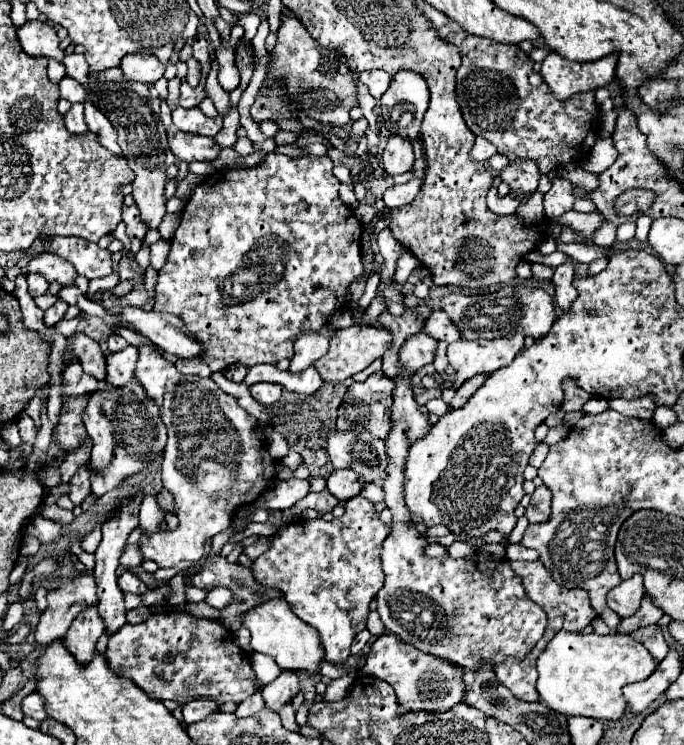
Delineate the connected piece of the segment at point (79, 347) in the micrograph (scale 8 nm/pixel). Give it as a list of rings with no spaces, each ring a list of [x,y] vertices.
[[[78,334],[72,342],[74,348],[74,358],[82,364],[84,372],[94,376],[96,380],[106,378],[106,354],[98,346],[96,340],[92,340],[86,334]]]

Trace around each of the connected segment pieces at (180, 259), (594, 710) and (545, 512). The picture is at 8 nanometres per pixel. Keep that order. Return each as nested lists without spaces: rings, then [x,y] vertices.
[[[268,154],[264,162],[260,162],[254,168],[224,168],[208,176],[204,182],[200,182],[190,200],[184,206],[180,226],[176,228],[172,246],[170,246],[170,256],[166,266],[158,272],[158,282],[156,282],[156,302],[154,310],[158,312],[170,312],[178,316],[188,332],[200,342],[202,346],[202,360],[210,366],[212,372],[218,372],[230,364],[244,364],[246,368],[254,364],[276,364],[280,358],[292,358],[294,356],[294,342],[302,332],[310,330],[320,330],[324,324],[330,322],[330,316],[346,306],[346,296],[348,296],[348,286],[362,274],[362,256],[360,256],[360,234],[362,234],[362,224],[358,222],[356,216],[344,206],[344,202],[338,196],[340,180],[332,174],[332,160],[328,156],[284,156],[284,154]]]
[[[560,630],[538,656],[536,690],[540,700],[566,716],[588,716],[596,720],[618,720],[626,712],[622,686],[648,678],[656,660],[636,640],[626,634],[582,634]]]
[[[540,486],[532,494],[532,502],[526,508],[526,518],[532,522],[546,522],[550,516],[550,490],[546,486]]]

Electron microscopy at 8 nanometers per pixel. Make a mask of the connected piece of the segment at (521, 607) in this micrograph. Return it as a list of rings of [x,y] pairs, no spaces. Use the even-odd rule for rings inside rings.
[[[406,424],[392,426],[388,438],[386,438],[386,450],[390,454],[390,474],[386,482],[382,484],[386,492],[386,506],[394,514],[394,530],[392,534],[384,540],[384,550],[382,550],[382,570],[386,574],[386,582],[382,590],[376,594],[378,600],[378,614],[382,614],[382,622],[386,630],[392,634],[400,636],[404,642],[416,646],[418,650],[430,652],[442,660],[450,660],[458,666],[464,668],[478,668],[480,662],[492,660],[492,662],[502,662],[502,658],[514,656],[514,658],[524,658],[532,648],[538,638],[542,638],[542,630],[546,628],[546,614],[544,610],[534,604],[520,582],[520,578],[506,566],[504,558],[492,558],[480,552],[474,552],[470,558],[460,558],[454,560],[448,554],[444,558],[426,558],[422,554],[424,546],[428,544],[424,540],[424,534],[420,530],[408,526],[410,514],[406,514],[406,508],[402,506],[402,470],[404,470],[404,460],[406,460],[406,450],[410,444],[406,442]]]

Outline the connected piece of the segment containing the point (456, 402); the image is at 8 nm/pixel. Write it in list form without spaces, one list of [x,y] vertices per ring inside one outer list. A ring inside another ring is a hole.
[[[478,374],[478,376],[470,378],[466,384],[462,384],[462,386],[456,390],[456,396],[454,396],[454,400],[450,402],[450,406],[452,406],[452,408],[464,406],[466,400],[484,384],[484,380],[486,380],[486,374]]]

